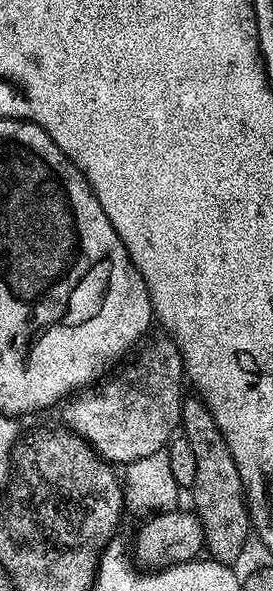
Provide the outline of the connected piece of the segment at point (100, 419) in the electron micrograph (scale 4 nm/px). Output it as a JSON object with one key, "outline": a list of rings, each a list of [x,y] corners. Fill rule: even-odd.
{"outline":[[[113,373],[99,384],[71,395],[59,407],[63,425],[83,438],[105,462],[113,464],[127,464],[142,460],[144,456],[154,456],[154,452],[165,449],[180,430],[176,410],[136,410],[136,406],[128,406],[124,394],[128,394],[124,378]]]}

